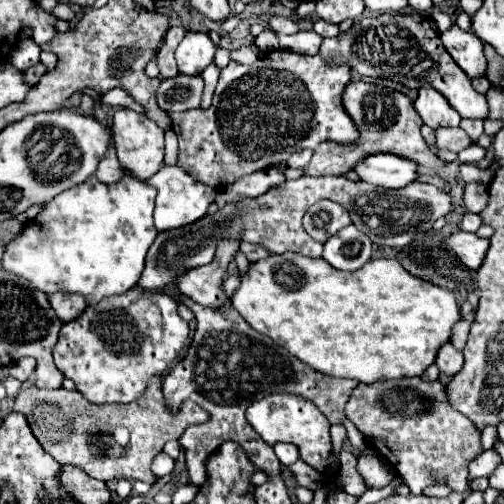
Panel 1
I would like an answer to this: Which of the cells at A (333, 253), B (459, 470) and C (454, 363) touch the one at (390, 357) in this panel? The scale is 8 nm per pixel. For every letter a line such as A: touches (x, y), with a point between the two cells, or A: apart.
A: touches (345, 271)
B: touches (389, 378)
C: touches (439, 348)

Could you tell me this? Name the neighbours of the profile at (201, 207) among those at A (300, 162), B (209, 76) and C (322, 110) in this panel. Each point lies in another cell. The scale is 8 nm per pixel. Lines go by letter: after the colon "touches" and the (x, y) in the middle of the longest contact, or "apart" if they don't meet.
A: apart
B: apart
C: touches (193, 176)

